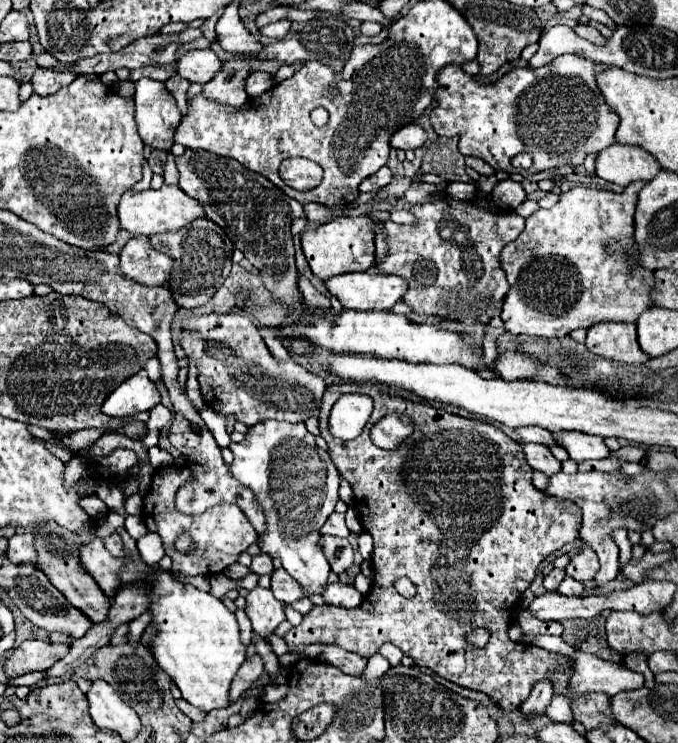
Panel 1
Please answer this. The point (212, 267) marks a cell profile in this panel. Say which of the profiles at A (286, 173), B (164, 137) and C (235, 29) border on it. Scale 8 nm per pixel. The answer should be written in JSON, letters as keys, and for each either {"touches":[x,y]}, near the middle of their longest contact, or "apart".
{"A":"apart","B":"apart","C":"apart"}

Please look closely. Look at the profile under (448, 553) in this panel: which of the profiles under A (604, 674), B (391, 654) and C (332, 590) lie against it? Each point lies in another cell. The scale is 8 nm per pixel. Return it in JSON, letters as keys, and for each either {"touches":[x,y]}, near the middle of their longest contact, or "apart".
{"A":{"touches":[583,692]},"B":{"touches":[392,644]},"C":{"touches":[345,607]}}

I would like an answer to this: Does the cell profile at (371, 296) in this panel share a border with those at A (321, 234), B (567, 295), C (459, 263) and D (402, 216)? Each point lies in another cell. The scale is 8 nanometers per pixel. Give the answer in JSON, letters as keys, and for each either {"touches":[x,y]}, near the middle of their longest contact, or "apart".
{"A":{"touches":[344,273]},"B":"apart","C":{"touches":[402,278]},"D":"apart"}

